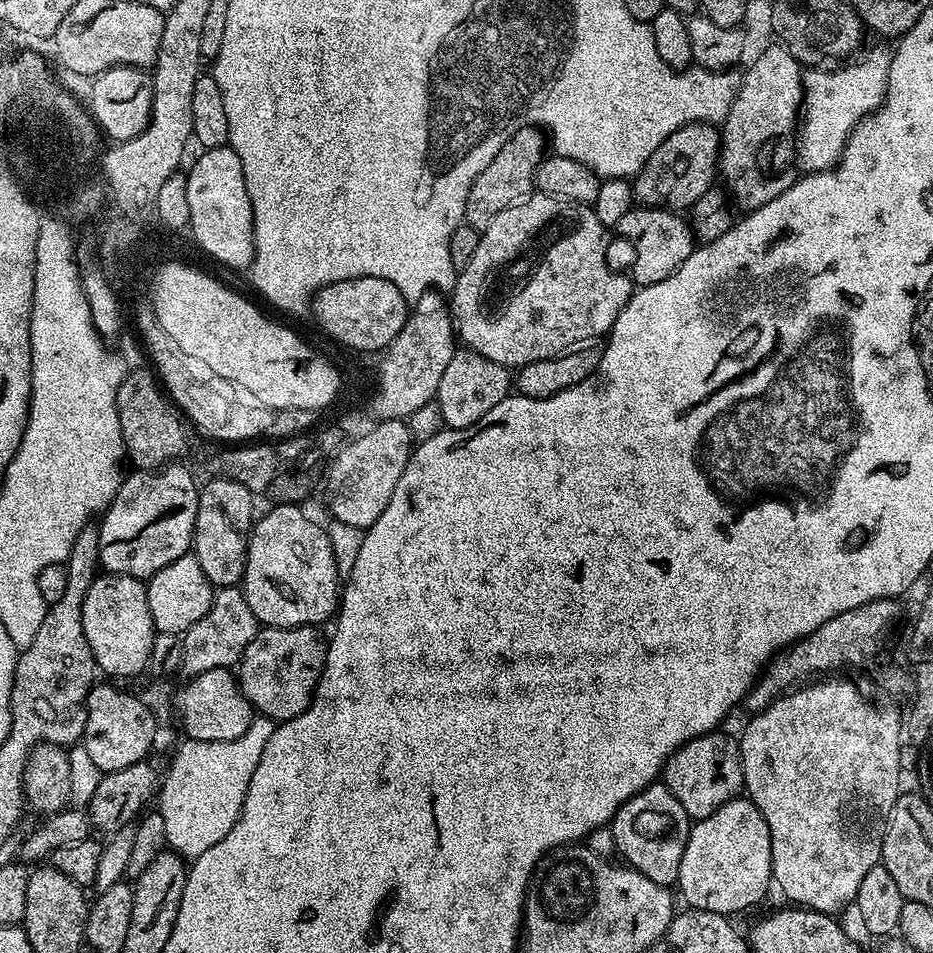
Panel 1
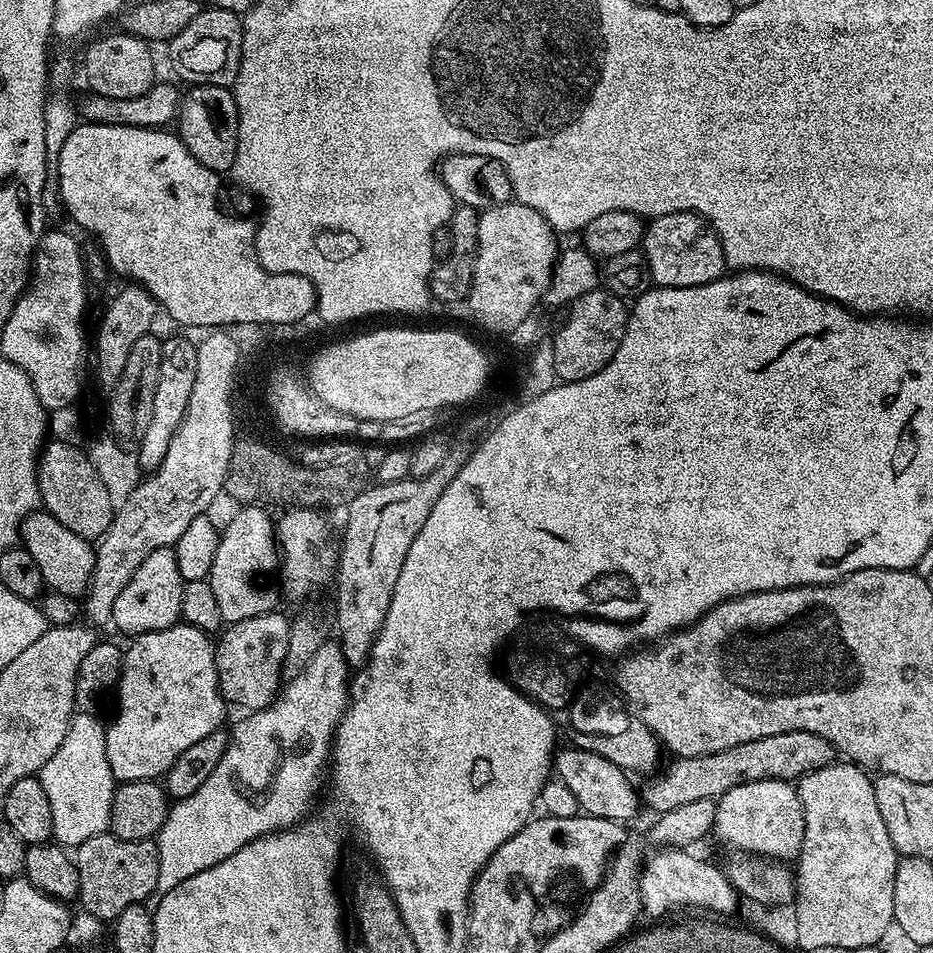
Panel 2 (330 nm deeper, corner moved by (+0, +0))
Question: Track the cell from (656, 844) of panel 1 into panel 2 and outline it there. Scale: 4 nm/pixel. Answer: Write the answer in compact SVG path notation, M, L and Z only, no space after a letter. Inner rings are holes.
M571 746L561 747L554 756L554 772L561 782L578 798L580 812L586 816L627 822L636 816L636 811L642 808L642 796L631 784L629 773L614 766L602 754L594 754L590 750L582 750Z

